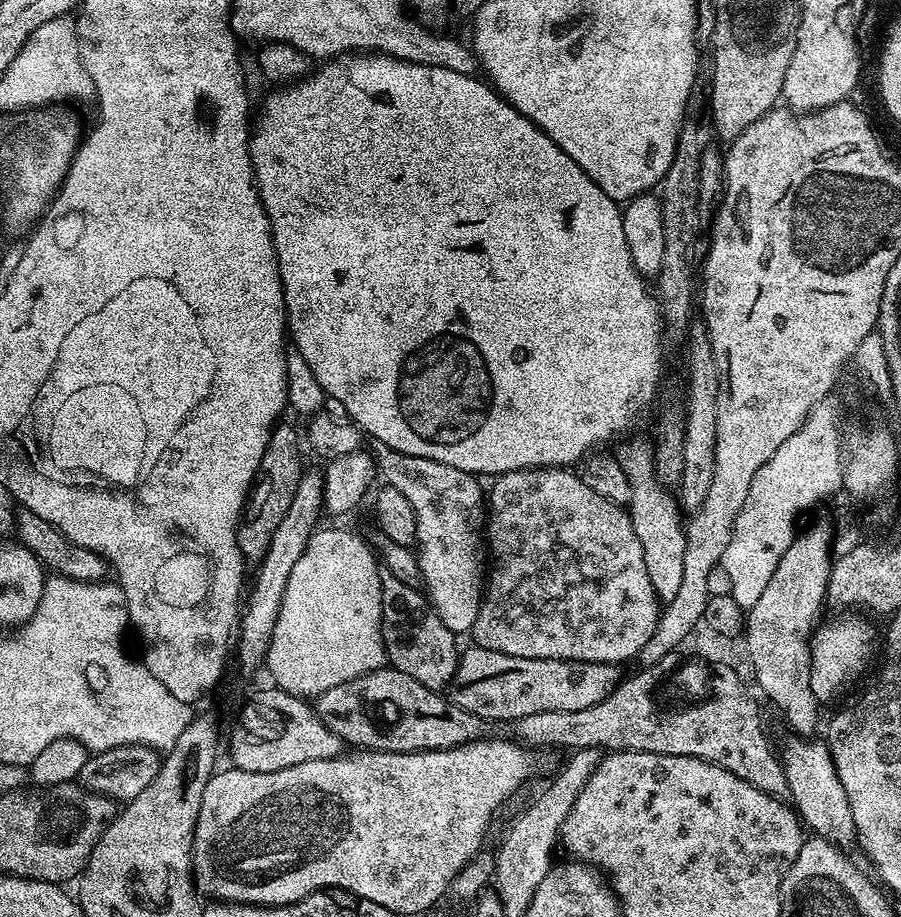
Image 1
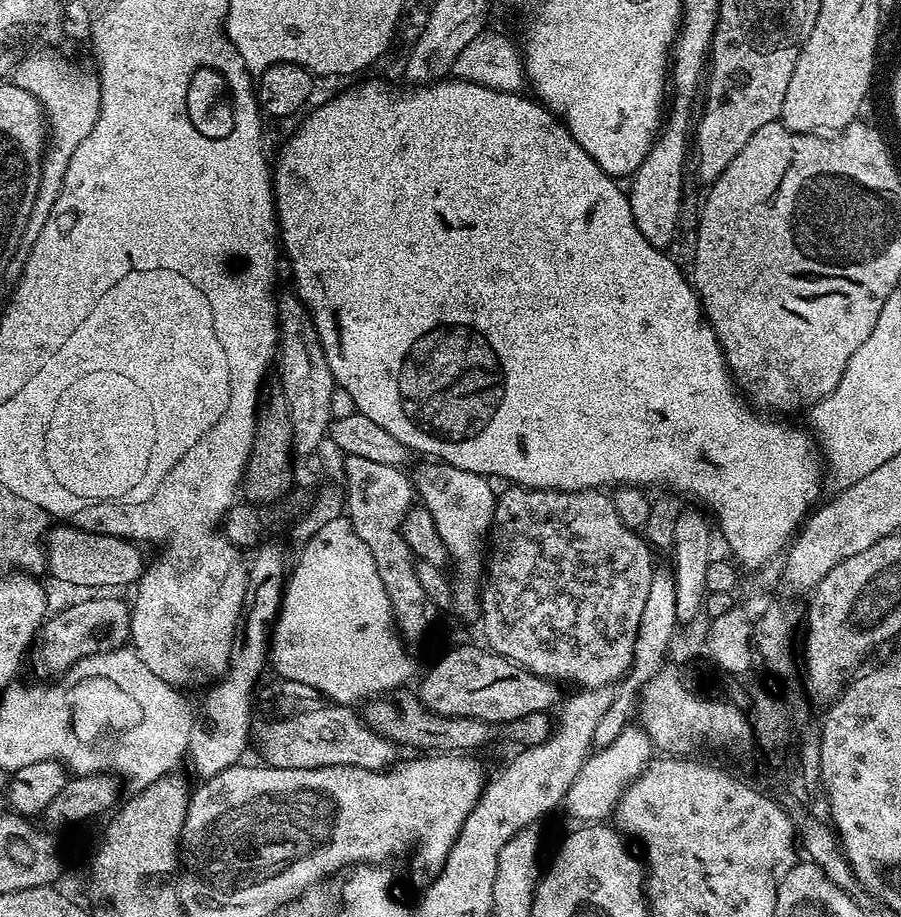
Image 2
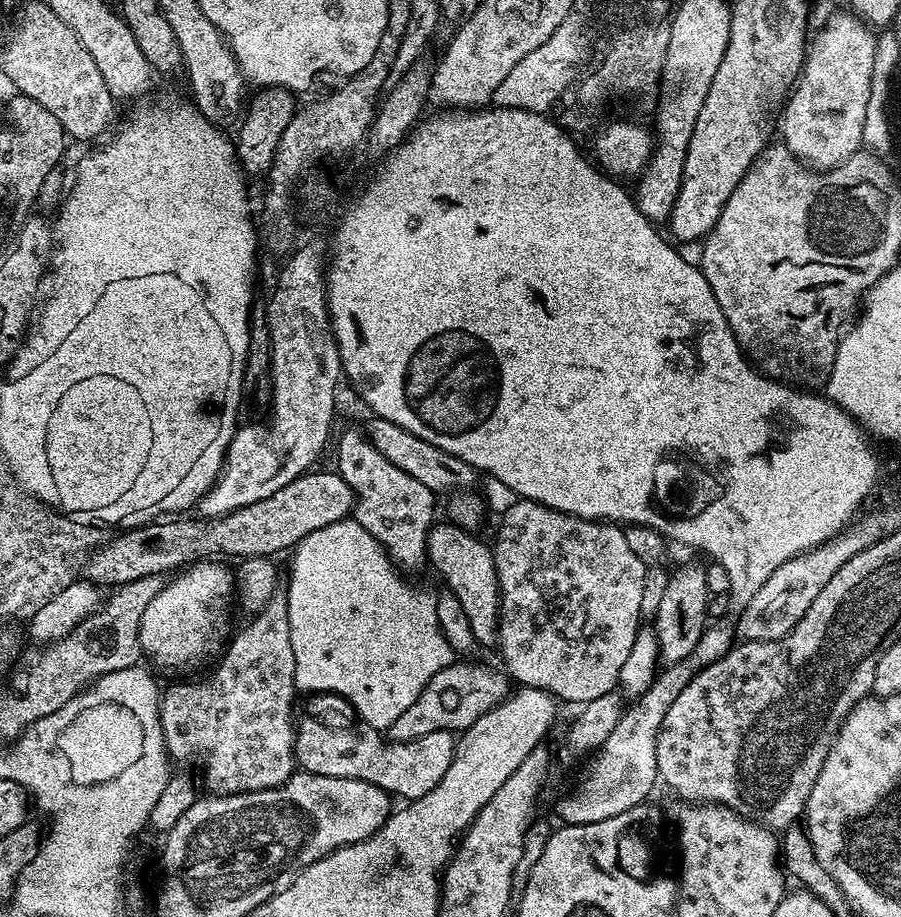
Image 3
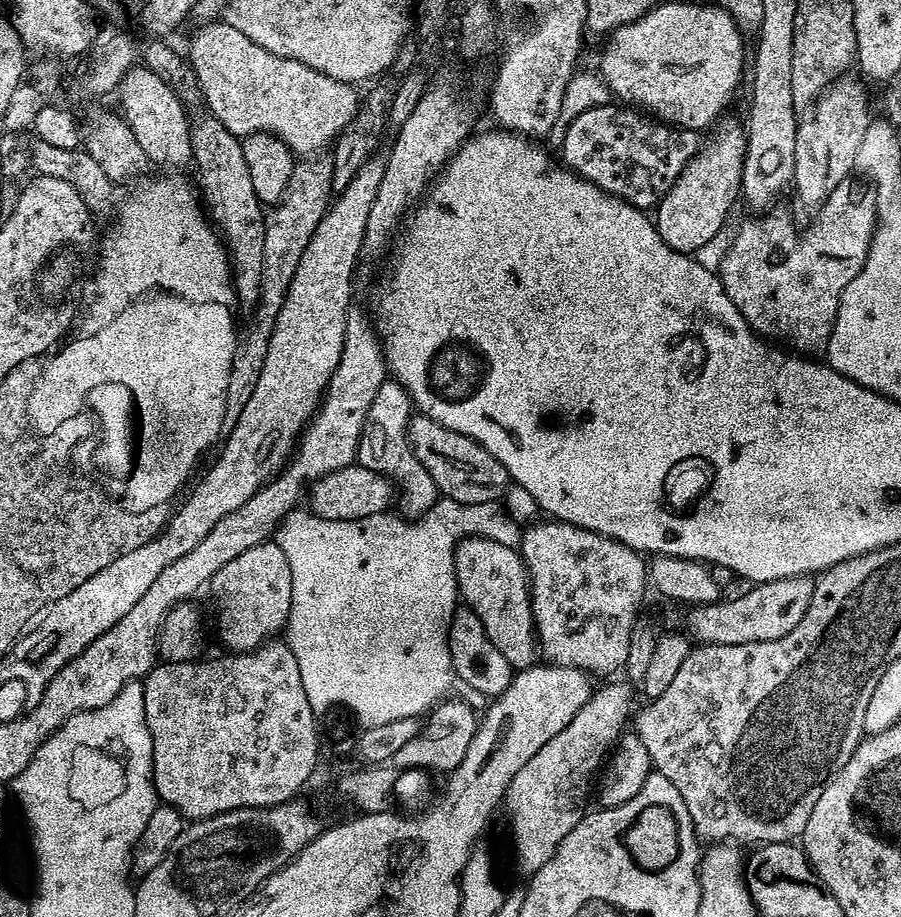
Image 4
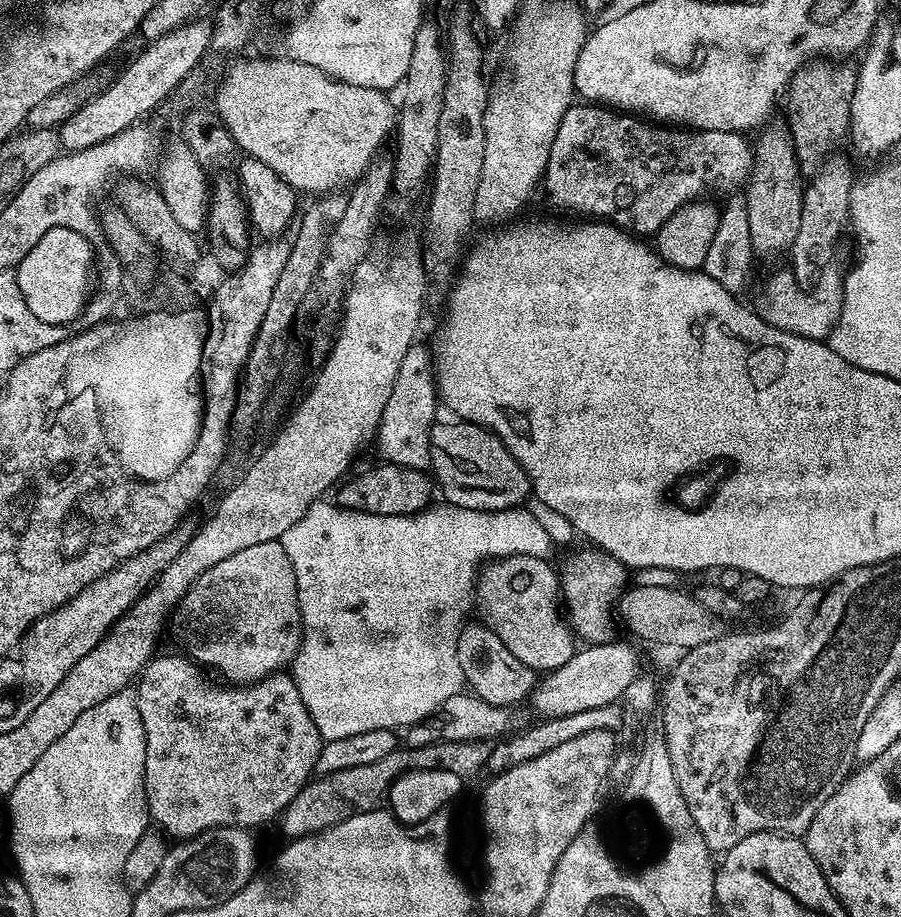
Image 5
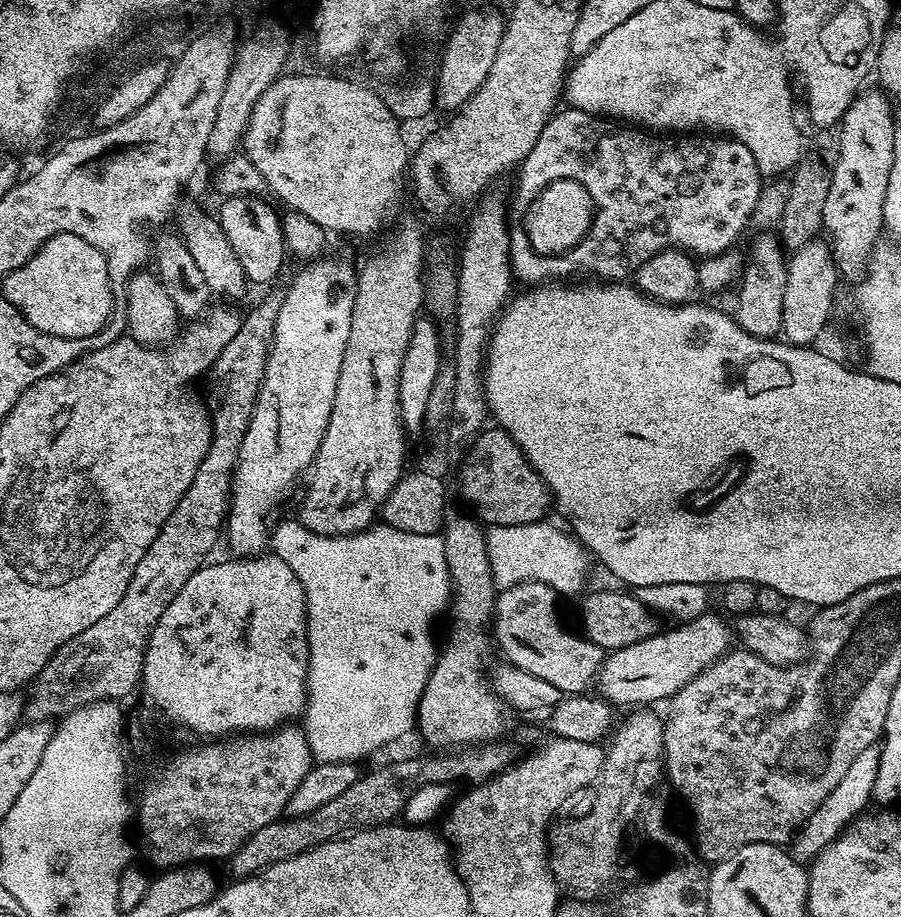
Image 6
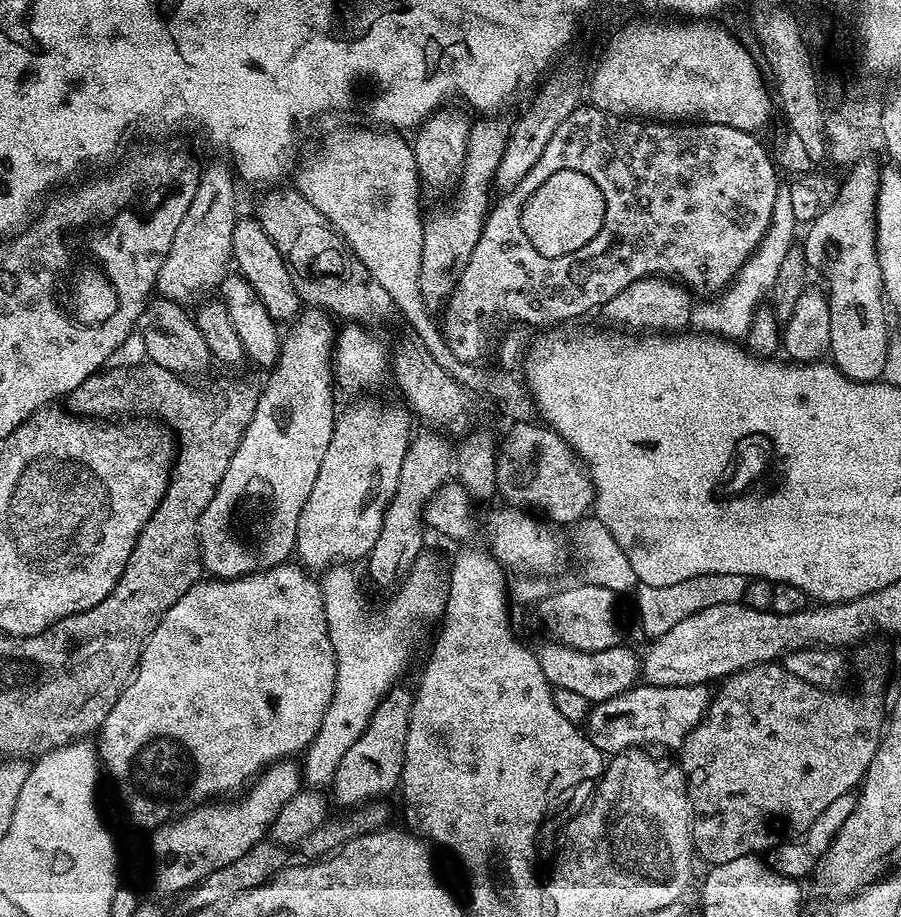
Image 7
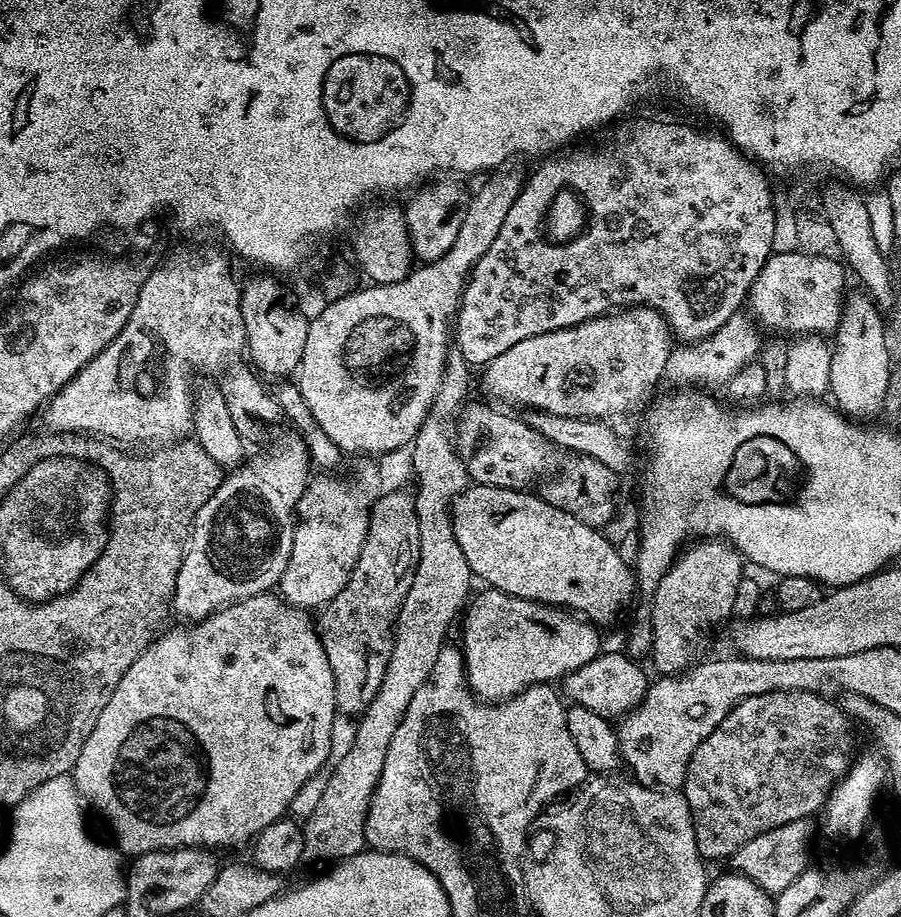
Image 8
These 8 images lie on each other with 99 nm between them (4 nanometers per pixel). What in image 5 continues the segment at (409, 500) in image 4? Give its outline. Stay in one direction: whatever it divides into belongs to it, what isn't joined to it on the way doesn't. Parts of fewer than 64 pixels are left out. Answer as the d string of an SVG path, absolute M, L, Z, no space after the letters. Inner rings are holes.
M414 342L402 358L398 378L394 382L394 390L390 392L390 398L387 399L386 409L382 412L374 438L382 456L380 458L385 463L398 464L420 471L427 471L431 467L429 434L437 419L436 404L438 408L431 353L429 349L427 352L420 342Z

